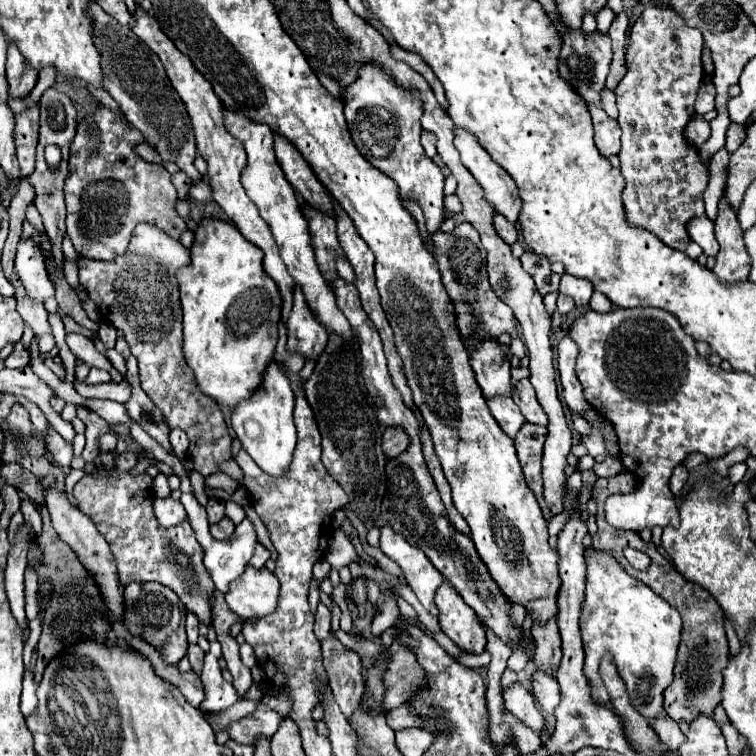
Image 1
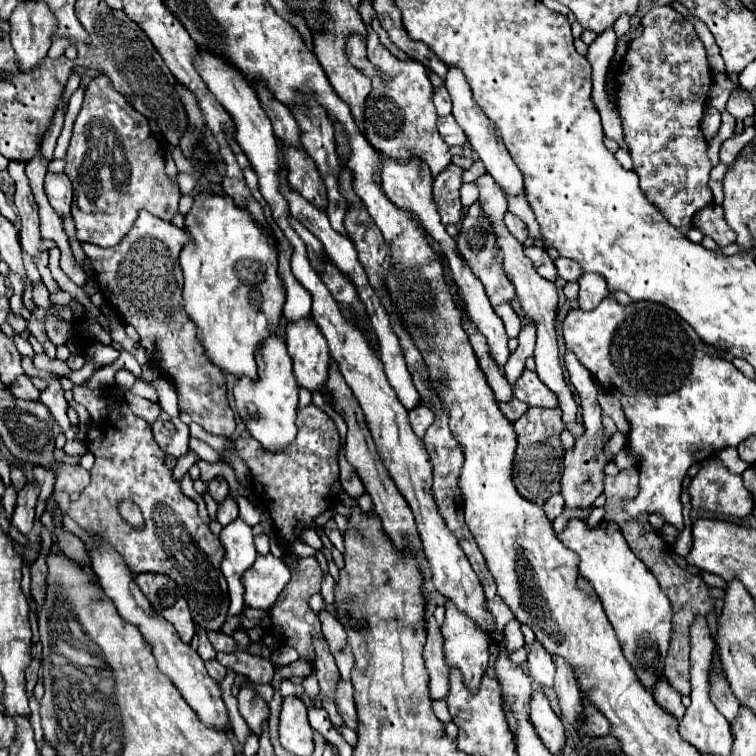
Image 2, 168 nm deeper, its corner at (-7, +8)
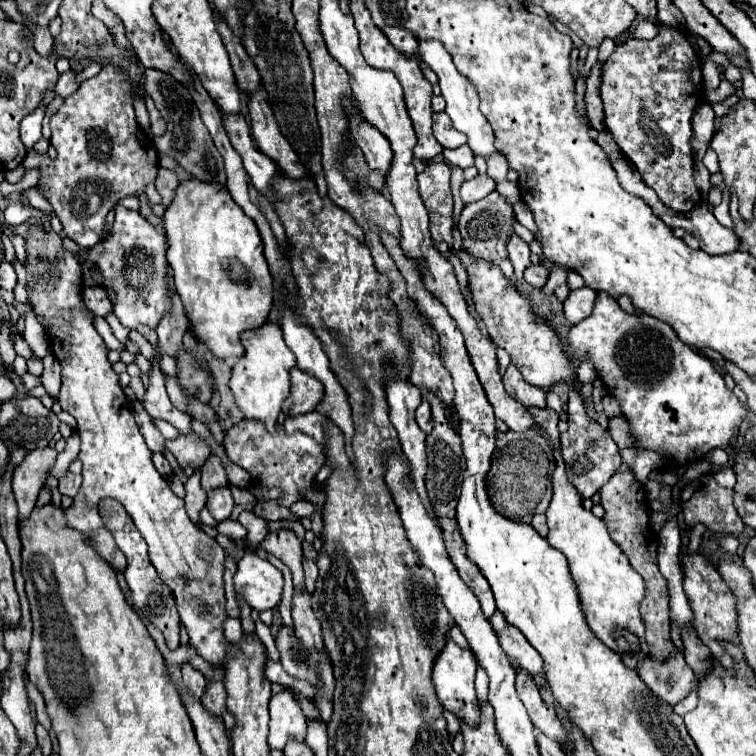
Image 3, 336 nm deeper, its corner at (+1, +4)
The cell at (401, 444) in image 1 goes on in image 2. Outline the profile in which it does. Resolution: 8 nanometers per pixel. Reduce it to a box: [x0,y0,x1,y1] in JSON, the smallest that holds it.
[409,405,433,437]

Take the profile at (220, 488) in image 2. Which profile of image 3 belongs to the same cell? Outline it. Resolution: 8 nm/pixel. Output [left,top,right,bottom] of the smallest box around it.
[201,455,227,491]

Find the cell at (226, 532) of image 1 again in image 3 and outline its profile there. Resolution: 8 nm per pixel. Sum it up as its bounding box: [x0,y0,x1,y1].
[205,487,235,521]

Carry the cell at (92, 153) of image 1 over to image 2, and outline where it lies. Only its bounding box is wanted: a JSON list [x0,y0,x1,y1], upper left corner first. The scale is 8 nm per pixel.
[65,77,181,247]

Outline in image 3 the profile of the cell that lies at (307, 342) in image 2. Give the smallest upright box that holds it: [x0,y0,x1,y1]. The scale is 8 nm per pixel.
[283,367,323,417]

